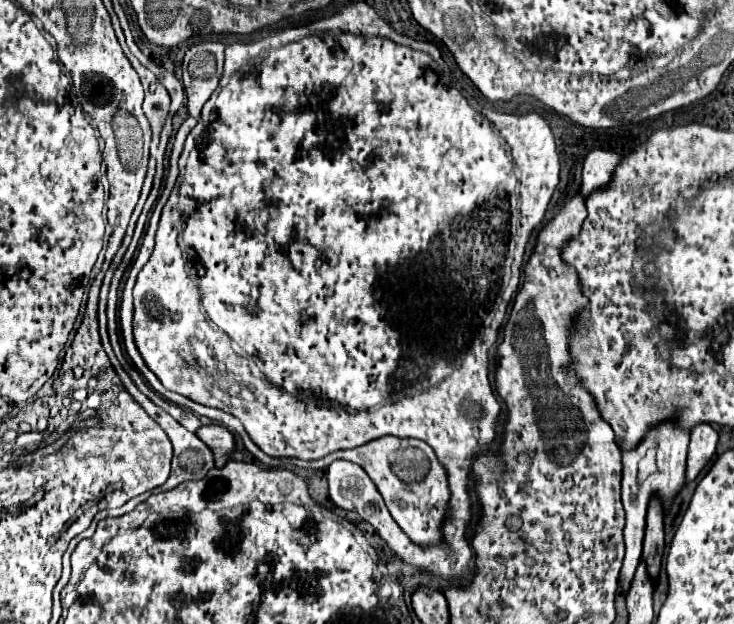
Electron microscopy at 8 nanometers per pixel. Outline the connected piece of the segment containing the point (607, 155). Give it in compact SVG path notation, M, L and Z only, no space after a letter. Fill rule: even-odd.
M590 151L584 159L582 171L582 197L588 197L590 191L606 185L612 177L612 169L620 161L620 155L612 151Z

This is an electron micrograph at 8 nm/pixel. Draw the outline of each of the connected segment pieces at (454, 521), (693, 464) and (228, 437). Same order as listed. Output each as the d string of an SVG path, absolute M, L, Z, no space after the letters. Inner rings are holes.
M366 3L346 5L346 9L334 17L324 17L308 25L276 30L258 42L229 44L225 49L220 81L220 85L225 85L222 89L221 86L217 88L220 93L216 97L216 117L210 123L202 147L192 151L190 157L189 151L196 145L194 138L199 139L205 134L206 125L199 121L186 138L179 158L180 166L188 158L186 177L178 187L180 199L176 207L166 207L162 211L155 237L156 247L134 287L134 339L148 369L166 389L186 395L200 405L216 407L238 417L252 441L264 453L316 461L332 451L360 447L384 435L426 441L448 473L450 503L442 527L444 547L416 547L400 527L380 527L378 533L404 563L432 571L444 579L460 577L472 559L472 547L466 541L466 525L470 521L470 497L466 487L470 483L474 455L496 439L494 425L500 413L500 403L488 381L488 349L498 339L506 307L518 289L526 243L534 227L544 219L560 171L552 129L540 115L496 113L491 104L482 107L482 113L478 113L461 92L450 85L446 79L448 73L450 71L436 44L396 33ZM190 277L194 277L200 297L196 295Z
M692 429L688 447L688 467L686 481L694 481L704 469L708 459L714 455L718 443L718 433L714 429Z
M206 425L206 427L200 427L200 431L196 433L214 453L214 459L216 459L216 467L224 467L226 461L230 459L234 447L236 447L236 441L234 441L234 435L222 427L222 425Z

